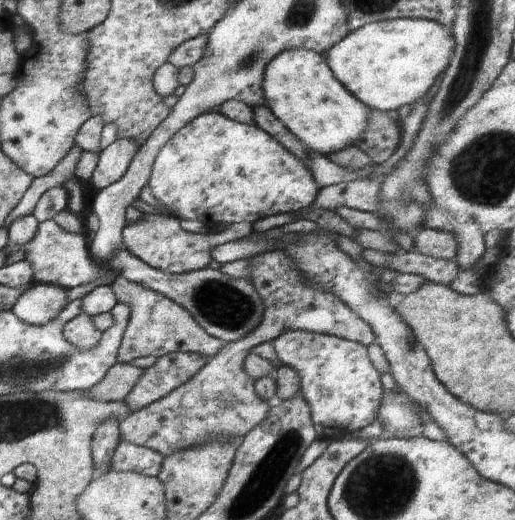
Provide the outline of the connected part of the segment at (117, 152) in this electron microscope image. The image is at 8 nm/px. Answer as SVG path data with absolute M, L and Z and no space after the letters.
M116 138L100 151L96 169L88 185L100 191L117 182L126 173L138 147L140 145L135 140Z

